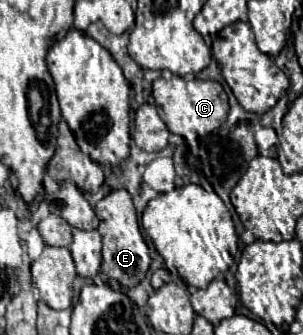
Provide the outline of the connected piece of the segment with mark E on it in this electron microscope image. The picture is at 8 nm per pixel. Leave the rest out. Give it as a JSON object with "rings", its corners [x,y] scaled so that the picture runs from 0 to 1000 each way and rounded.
{"rings":[[[373,567],[333,591],[314,615],[327,645],[327,699],[340,704],[340,812],[353,812],[380,842],[413,860],[459,848],[498,788],[492,740],[465,704],[449,624],[419,567]]]}

